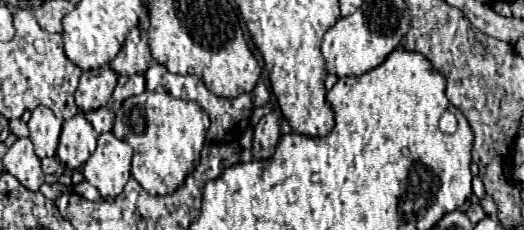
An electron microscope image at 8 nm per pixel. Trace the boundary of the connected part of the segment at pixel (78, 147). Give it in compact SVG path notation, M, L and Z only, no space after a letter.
M77 113L75 117L63 121L61 141L57 149L61 163L69 169L79 169L89 159L89 155L95 151L97 137L99 133L83 117L83 113Z

